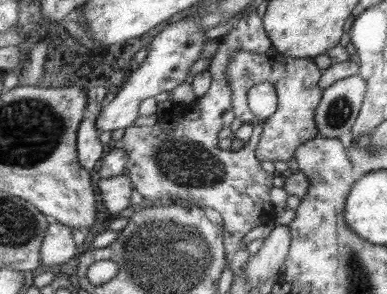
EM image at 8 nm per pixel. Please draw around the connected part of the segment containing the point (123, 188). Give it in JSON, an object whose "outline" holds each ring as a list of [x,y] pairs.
{"outline":[[[125,174],[108,178],[98,177],[97,193],[101,195],[103,207],[109,213],[128,213],[133,207],[131,203],[133,190],[131,179]]]}

